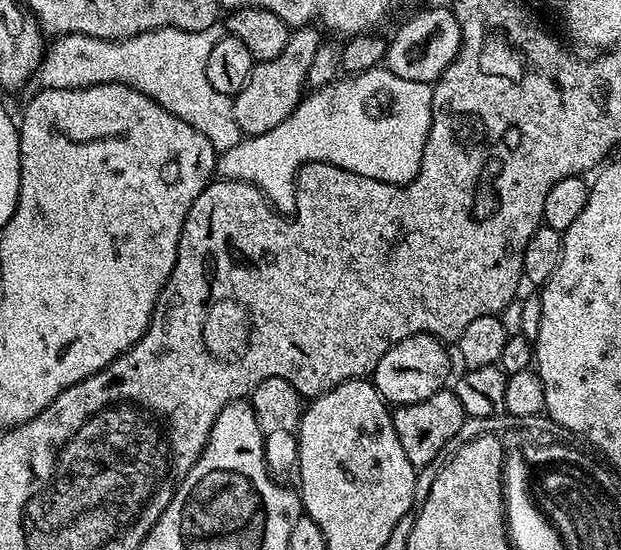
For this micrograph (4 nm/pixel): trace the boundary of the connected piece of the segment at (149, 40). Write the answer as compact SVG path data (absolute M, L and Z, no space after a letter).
M215 23L205 30L190 32L180 28L158 28L152 32L142 32L136 36L130 36L124 40L106 40L105 38L93 38L89 34L73 34L60 36L55 44L46 49L43 61L37 73L38 87L45 88L91 88L94 84L124 84L141 94L145 94L153 102L157 102L169 114L181 118L181 122L189 122L193 130L201 130L209 142L213 142L216 153L229 150L229 146L237 146L241 139L241 133L237 126L237 118L233 118L232 97L221 94L221 90L213 90L209 82L207 67L209 66L209 54L213 46L225 34L222 23Z

